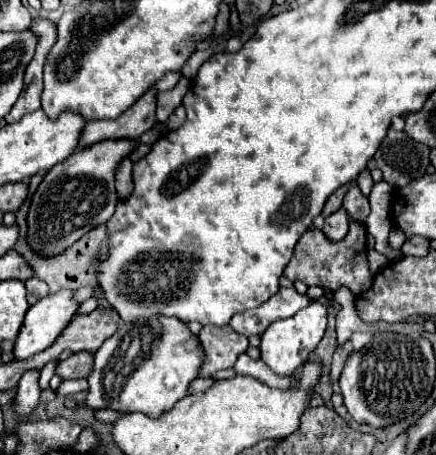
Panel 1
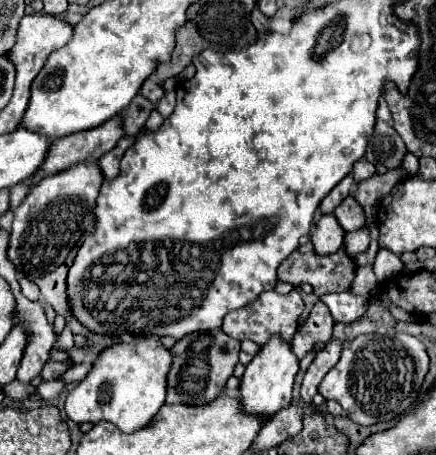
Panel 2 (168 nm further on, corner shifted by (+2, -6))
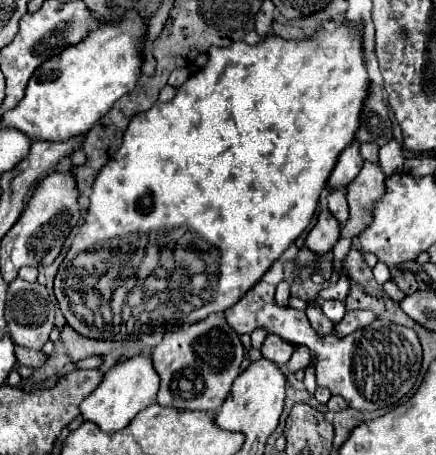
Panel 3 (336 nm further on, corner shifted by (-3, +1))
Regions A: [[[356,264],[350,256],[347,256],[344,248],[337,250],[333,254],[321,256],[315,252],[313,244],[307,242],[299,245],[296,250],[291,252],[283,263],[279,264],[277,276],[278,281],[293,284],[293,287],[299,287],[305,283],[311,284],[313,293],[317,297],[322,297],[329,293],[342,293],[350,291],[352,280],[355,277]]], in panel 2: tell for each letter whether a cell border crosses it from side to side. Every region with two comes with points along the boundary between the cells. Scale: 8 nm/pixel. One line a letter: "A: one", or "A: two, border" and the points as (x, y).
A: one

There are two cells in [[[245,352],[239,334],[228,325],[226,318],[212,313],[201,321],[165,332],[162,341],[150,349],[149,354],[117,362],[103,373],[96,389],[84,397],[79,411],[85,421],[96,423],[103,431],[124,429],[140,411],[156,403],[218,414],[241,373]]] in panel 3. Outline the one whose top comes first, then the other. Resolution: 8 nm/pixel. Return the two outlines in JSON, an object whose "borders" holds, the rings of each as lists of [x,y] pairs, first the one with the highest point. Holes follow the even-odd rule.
{"borders":[[[[214,313],[196,323],[165,332],[162,341],[149,351],[160,376],[157,403],[181,410],[218,414],[224,401],[230,397],[236,377],[241,373],[240,365],[245,352],[239,334],[228,325],[226,318]]],[[[138,354],[122,363],[117,362],[103,373],[100,384],[81,401],[79,411],[85,421],[96,423],[103,431],[117,431],[127,427],[140,411],[156,404],[159,389],[160,376],[150,354]]]]}

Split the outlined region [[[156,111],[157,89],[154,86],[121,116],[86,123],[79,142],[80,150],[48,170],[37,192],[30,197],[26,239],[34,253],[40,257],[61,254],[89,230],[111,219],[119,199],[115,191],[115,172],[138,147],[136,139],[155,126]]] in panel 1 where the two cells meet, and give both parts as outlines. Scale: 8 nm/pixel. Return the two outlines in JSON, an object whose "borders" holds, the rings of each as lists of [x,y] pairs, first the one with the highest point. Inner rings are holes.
{"borders":[[[[152,87],[134,102],[124,114],[115,119],[88,121],[82,131],[80,149],[105,140],[129,138],[138,139],[157,123],[157,89]]],[[[129,138],[96,142],[48,170],[37,192],[30,197],[26,217],[26,239],[30,249],[40,257],[53,257],[67,250],[92,228],[106,224],[115,213],[119,199],[115,191],[115,172],[137,147],[137,141]]]]}

